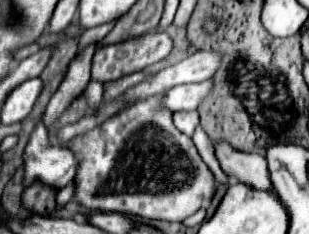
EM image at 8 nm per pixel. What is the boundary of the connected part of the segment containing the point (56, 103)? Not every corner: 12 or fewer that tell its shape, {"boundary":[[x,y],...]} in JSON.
{"boundary":[[98,42],[84,48],[68,66],[50,98],[48,126],[90,82],[90,62]]}

